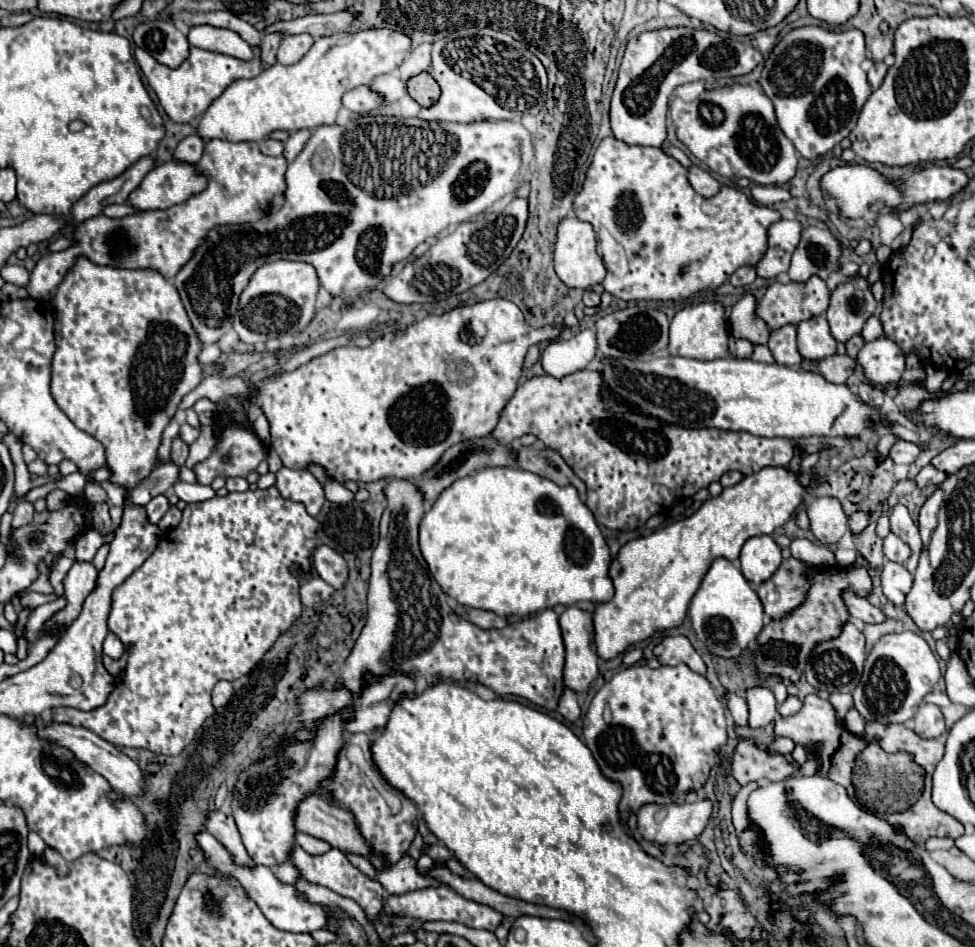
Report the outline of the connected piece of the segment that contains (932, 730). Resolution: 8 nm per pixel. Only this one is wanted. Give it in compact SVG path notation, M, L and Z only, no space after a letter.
M921 704L913 718L913 730L921 738L939 738L945 732L945 720L935 704Z

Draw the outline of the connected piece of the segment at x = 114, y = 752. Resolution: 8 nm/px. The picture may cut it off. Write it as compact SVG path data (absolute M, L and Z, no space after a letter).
M37 718L37 728L39 728L39 736L47 738L59 746L69 748L83 764L87 764L91 770L99 772L103 778L107 778L107 782L113 786L113 790L125 794L125 796L143 796L145 788L143 788L143 772L139 768L139 764L135 760L131 760L129 756L125 756L117 746L113 746L111 742L99 738L95 732L89 732L87 728L77 728L71 724L57 724L57 722L43 722L41 718Z

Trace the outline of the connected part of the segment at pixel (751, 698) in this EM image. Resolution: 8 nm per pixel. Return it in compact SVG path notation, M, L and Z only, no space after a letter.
M765 686L747 688L745 700L749 706L749 726L751 728L763 728L775 720L775 716L777 716L775 696L769 688L765 688Z

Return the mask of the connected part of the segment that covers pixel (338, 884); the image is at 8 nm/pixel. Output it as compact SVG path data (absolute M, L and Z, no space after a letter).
M295 846L295 848L293 848L293 854L291 854L291 862L301 870L301 874L303 874L305 880L315 882L315 884L321 884L321 886L327 886L327 888L331 888L333 892L337 892L337 894L341 894L341 896L353 898L353 900L365 910L365 914L367 914L367 918L369 918L371 922L375 922L377 914L383 910L383 894L385 894L385 888L383 888L377 880L367 878L359 868L355 868L355 866L347 860L345 852L341 852L341 850L337 850L337 848L331 848L331 850L325 852L325 854L313 856L313 854L307 854L301 846Z

